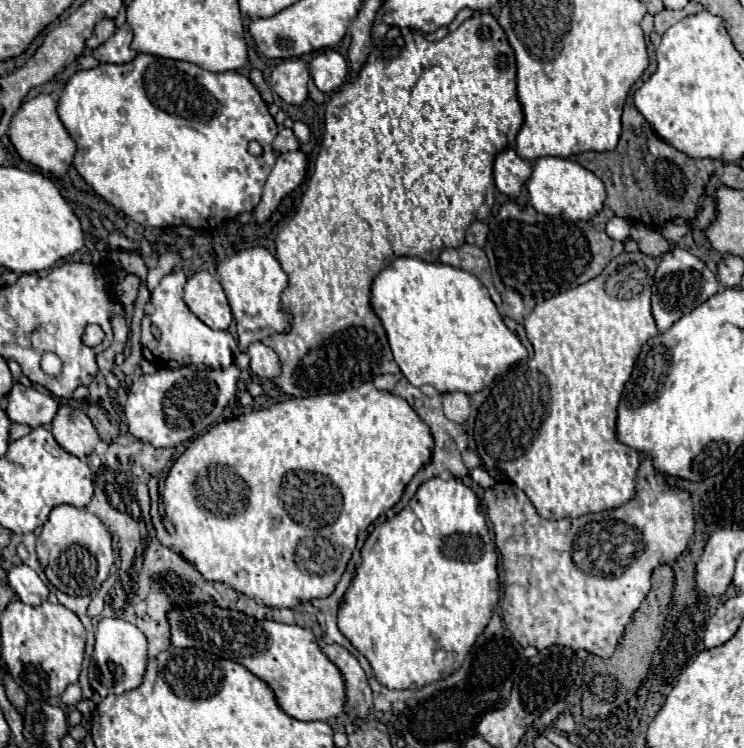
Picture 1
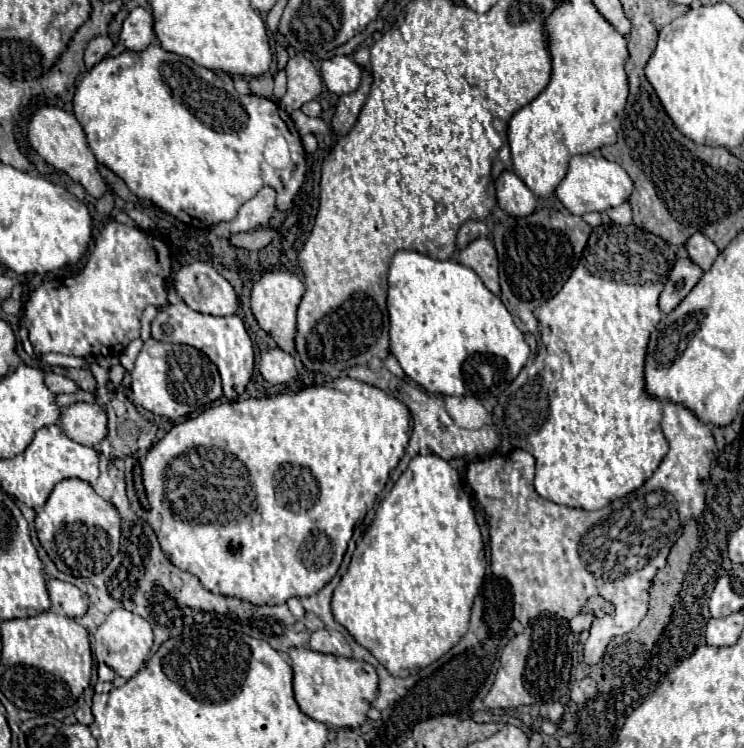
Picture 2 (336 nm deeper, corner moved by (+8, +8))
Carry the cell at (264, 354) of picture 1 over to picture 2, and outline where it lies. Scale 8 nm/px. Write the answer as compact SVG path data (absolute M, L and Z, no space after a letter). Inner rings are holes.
M280 348L262 352L258 368L260 368L260 374L264 376L264 380L268 380L270 384L284 384L298 376L294 358Z

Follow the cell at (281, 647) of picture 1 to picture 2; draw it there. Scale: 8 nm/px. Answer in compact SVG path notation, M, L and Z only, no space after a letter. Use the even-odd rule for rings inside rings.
M310 648L290 652L294 668L294 694L300 710L330 728L358 728L368 720L368 710L378 694L378 674L368 662L320 654Z

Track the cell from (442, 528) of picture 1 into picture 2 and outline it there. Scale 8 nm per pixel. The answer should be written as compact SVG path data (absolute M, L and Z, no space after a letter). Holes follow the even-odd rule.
M426 454L426 456L416 456L412 458L410 466L406 468L406 472L398 478L398 482L394 484L394 488L390 490L390 494L380 502L376 516L362 538L362 544L356 547L350 562L348 572L342 576L340 584L334 590L332 596L332 612L334 618L354 636L354 640L368 648L378 660L380 664L386 666L386 670L394 676L408 676L408 668L424 668L430 666L432 662L436 662L436 658L444 656L468 630L468 618L470 618L470 608L474 602L474 596L478 594L478 588L482 584L486 572L486 554L484 554L484 542L482 542L482 534L480 528L476 524L474 518L474 510L470 506L470 496L464 492L464 488L460 486L460 478L458 472L440 456L436 454Z

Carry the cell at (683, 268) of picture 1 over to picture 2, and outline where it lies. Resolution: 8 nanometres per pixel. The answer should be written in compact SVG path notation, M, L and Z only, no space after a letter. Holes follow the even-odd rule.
M678 258L674 264L674 270L660 294L660 310L662 312L672 312L686 296L688 292L696 286L696 282L702 278L700 266L696 266L690 258Z

